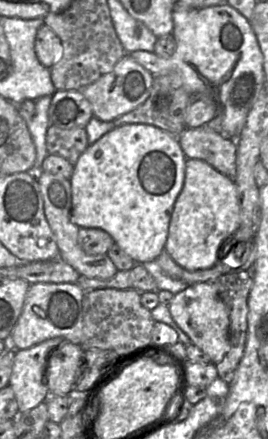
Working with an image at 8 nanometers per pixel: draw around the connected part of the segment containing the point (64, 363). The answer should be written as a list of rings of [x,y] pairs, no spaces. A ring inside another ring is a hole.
[[[63,342],[54,350],[46,379],[51,396],[68,395],[74,389],[83,352],[81,345],[71,342]]]

